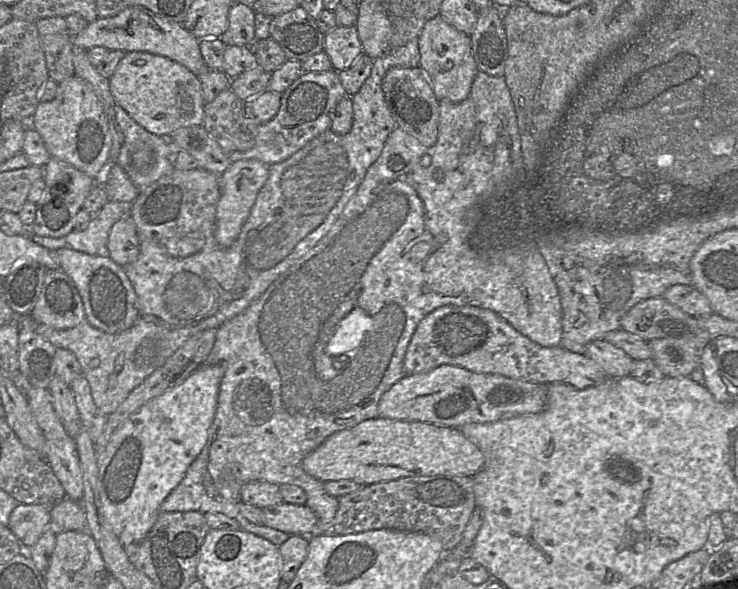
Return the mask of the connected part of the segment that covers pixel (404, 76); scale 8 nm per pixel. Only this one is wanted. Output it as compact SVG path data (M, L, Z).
M393 67L382 81L382 90L396 124L424 146L432 146L438 136L439 101L421 68Z

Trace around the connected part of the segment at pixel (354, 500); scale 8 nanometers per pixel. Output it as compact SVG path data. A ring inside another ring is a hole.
M470 476L405 477L363 486L340 497L330 533L347 535L378 529L425 533L441 541L444 554L460 543L475 508L474 483Z

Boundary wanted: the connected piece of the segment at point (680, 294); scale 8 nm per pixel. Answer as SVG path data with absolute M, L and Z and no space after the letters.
M691 285L671 286L661 297L692 317L713 313L708 299Z

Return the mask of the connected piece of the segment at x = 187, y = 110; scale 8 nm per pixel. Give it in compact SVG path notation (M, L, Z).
M142 51L127 52L109 78L116 104L148 132L168 137L177 129L202 125L204 99L199 77L169 58Z

